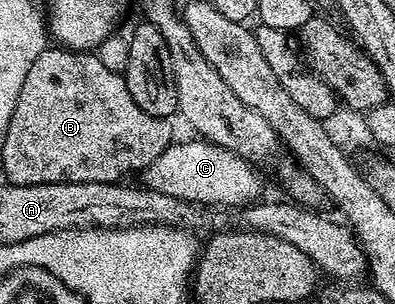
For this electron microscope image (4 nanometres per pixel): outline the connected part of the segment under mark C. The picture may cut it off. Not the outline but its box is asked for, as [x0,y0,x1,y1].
[140,139,263,208]

